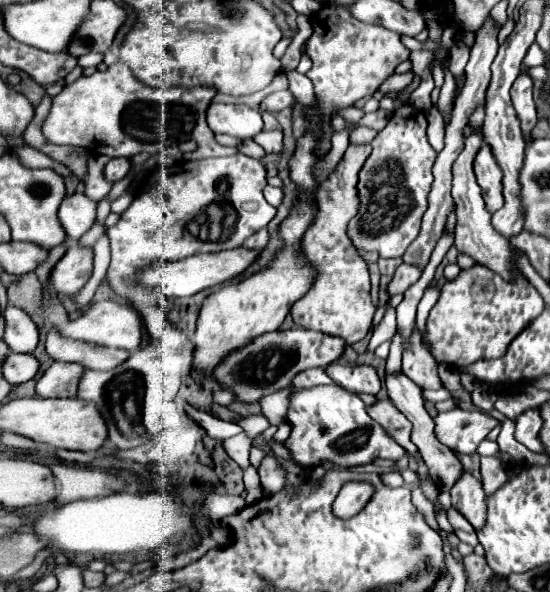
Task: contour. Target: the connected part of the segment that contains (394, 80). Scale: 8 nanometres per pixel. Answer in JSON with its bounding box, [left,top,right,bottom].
[380,72,414,92]

